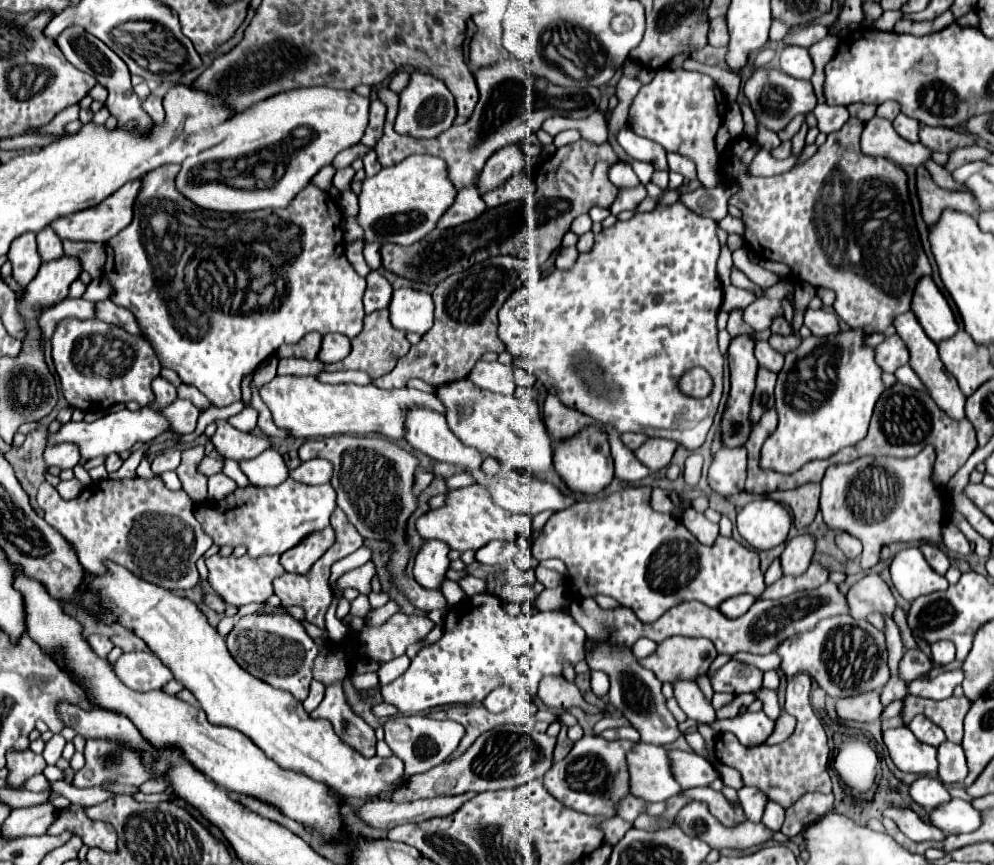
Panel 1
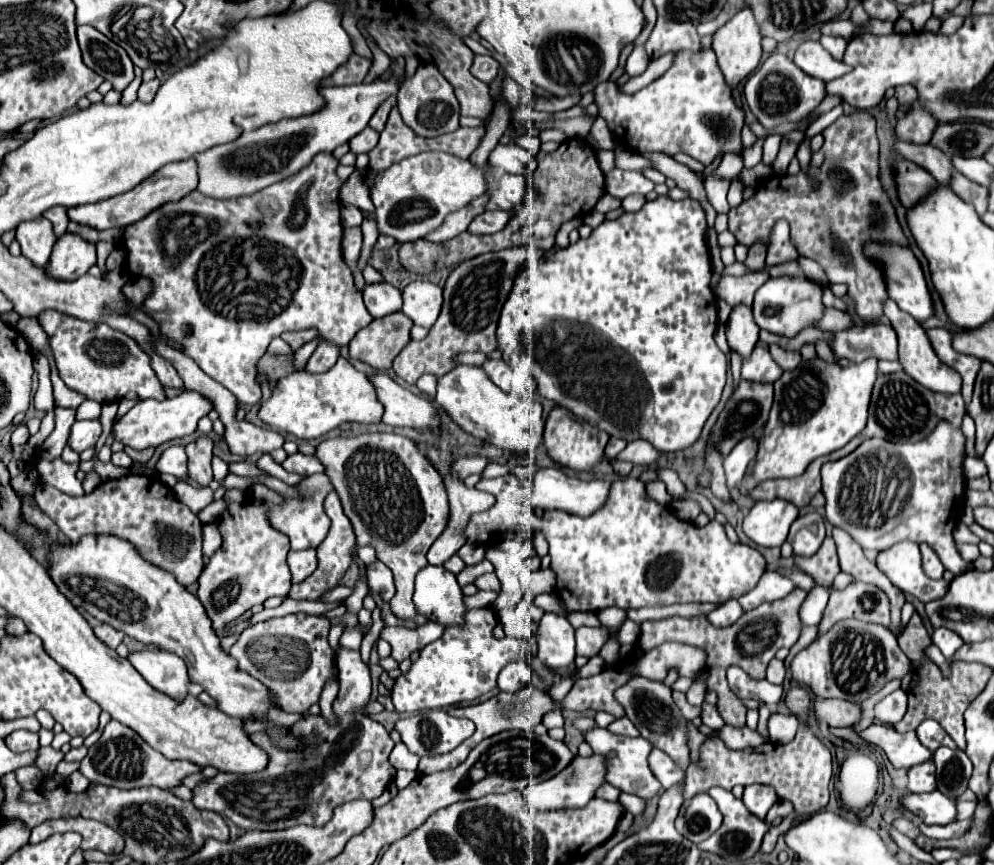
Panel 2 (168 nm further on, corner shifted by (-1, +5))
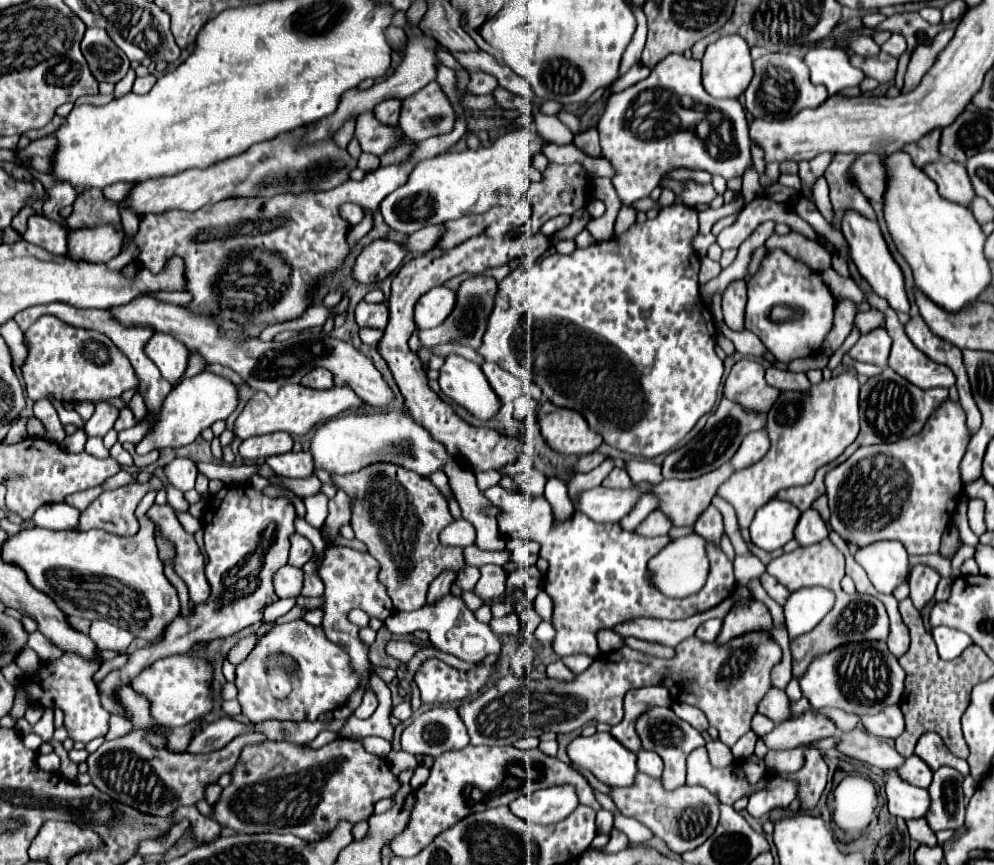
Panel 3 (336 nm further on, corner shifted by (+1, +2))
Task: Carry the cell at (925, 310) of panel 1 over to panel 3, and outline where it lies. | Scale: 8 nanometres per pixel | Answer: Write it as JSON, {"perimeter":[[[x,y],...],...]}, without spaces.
{"perimeter":[[[849,211],[845,213],[843,217],[843,227],[841,227],[849,247],[851,247],[851,257],[853,257],[853,263],[857,265],[859,273],[867,279],[867,283],[873,287],[873,291],[883,297],[889,307],[893,307],[895,311],[901,311],[901,313],[909,313],[911,305],[909,305],[909,297],[907,297],[907,291],[905,291],[905,277],[903,277],[903,271],[901,267],[897,265],[897,261],[893,259],[893,255],[889,253],[889,247],[883,239],[883,233],[879,229],[879,225],[875,221],[867,221],[863,215],[855,213],[855,211]]]}

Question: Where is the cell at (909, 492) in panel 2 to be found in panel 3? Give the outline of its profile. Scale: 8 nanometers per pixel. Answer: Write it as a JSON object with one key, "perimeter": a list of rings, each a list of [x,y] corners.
{"perimeter":[[[947,399],[927,419],[927,425],[919,435],[897,443],[859,447],[845,463],[837,465],[825,475],[825,487],[831,509],[831,529],[857,547],[865,547],[883,539],[897,539],[907,547],[909,555],[939,553],[941,537],[947,525],[951,523],[951,511],[955,513],[963,493],[963,481],[959,481],[959,465],[969,445],[969,439],[971,437],[967,433],[965,413],[961,405]]]}

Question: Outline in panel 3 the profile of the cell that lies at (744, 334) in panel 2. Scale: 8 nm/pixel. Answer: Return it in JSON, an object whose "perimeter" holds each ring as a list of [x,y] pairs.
{"perimeter":[[[743,281],[731,283],[729,289],[723,293],[723,319],[729,329],[745,331],[743,329],[745,303],[747,303],[747,285]]]}

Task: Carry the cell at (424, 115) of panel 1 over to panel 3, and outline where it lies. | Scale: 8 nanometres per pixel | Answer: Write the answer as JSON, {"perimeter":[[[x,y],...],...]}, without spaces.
{"perimeter":[[[431,81],[419,93],[403,99],[399,127],[413,141],[451,133],[455,127],[455,113],[437,81]]]}

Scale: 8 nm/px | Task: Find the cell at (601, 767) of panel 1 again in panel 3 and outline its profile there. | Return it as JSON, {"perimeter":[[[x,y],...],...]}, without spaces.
{"perimeter":[[[559,785],[517,797],[509,807],[517,817],[523,817],[529,823],[551,825],[569,817],[573,809],[579,807],[579,797],[573,785]]]}

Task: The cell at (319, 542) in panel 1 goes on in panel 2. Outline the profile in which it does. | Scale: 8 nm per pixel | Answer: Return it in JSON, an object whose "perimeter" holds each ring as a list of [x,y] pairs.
{"perimeter":[[[315,550],[289,552],[287,564],[289,564],[291,574],[293,574],[293,584],[299,584],[299,582],[303,582],[305,578],[309,578],[309,576],[315,572],[315,568],[317,568]]]}

